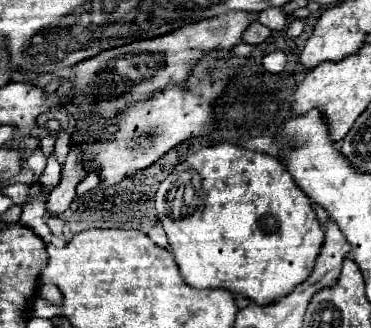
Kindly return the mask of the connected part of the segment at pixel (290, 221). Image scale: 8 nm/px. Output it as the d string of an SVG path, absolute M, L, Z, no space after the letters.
M233 144L207 146L207 148L201 148L195 154L187 156L187 160L181 162L179 166L175 166L175 170L167 176L167 180L163 180L159 184L159 190L155 196L155 208L159 212L159 222L163 224L163 228L167 232L169 246L175 254L179 272L189 286L193 286L193 288L223 288L233 294L243 294L245 298L249 298L255 304L273 304L273 300L279 300L279 296L287 296L287 292L291 292L291 288L297 288L301 284L301 280L305 280L311 274L311 268L315 268L315 260L317 260L323 240L325 240L325 232L323 232L321 224L317 222L311 198L301 192L301 188L291 178L289 170L277 158L273 158L269 154L255 154L255 152L249 152L249 150L233 146Z

